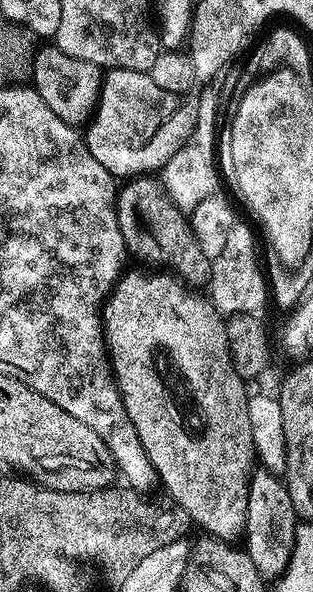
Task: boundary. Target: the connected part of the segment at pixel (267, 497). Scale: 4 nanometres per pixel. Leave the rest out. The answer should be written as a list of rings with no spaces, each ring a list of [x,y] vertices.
[[[266,472],[252,477],[247,497],[247,524],[245,549],[257,572],[264,576],[278,576],[285,572],[295,547],[297,515],[286,485],[276,475]]]

